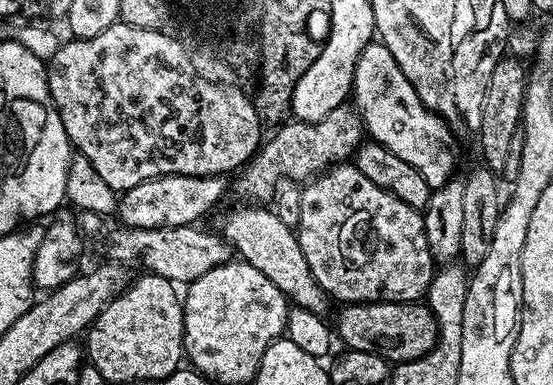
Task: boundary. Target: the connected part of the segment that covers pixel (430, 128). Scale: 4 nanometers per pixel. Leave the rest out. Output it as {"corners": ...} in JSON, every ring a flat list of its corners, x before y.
{"corners":[[382,42,368,44,366,50,361,54,355,67,351,91,353,107,358,112,359,119,363,121,366,135,374,143,393,150,393,154,397,154,397,158,409,162,409,166,413,166,413,170,417,170,417,174,421,174,421,178,425,178,425,182,433,190,445,186,453,179,454,172,451,171,455,168,456,133,452,132,450,126,438,114,430,112,421,102,421,98,417,98,417,90,413,90,409,78,405,78,405,74,401,74,401,66,397,66,393,54,389,54,389,50]]}

